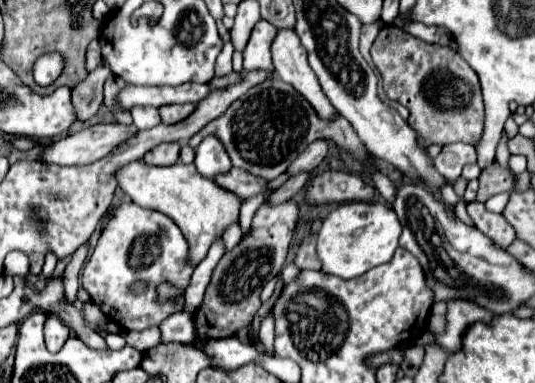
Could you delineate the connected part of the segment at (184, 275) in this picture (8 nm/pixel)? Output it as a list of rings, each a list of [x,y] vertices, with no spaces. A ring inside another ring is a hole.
[[[121,203],[113,217],[107,221],[101,237],[83,265],[81,285],[91,295],[91,301],[113,321],[121,331],[143,331],[159,327],[173,313],[181,313],[185,299],[179,297],[167,305],[159,303],[155,287],[159,283],[171,283],[185,293],[195,267],[187,261],[187,241],[179,227],[161,213],[139,207],[137,203]],[[133,281],[151,281],[151,295],[129,295],[127,287]]]

